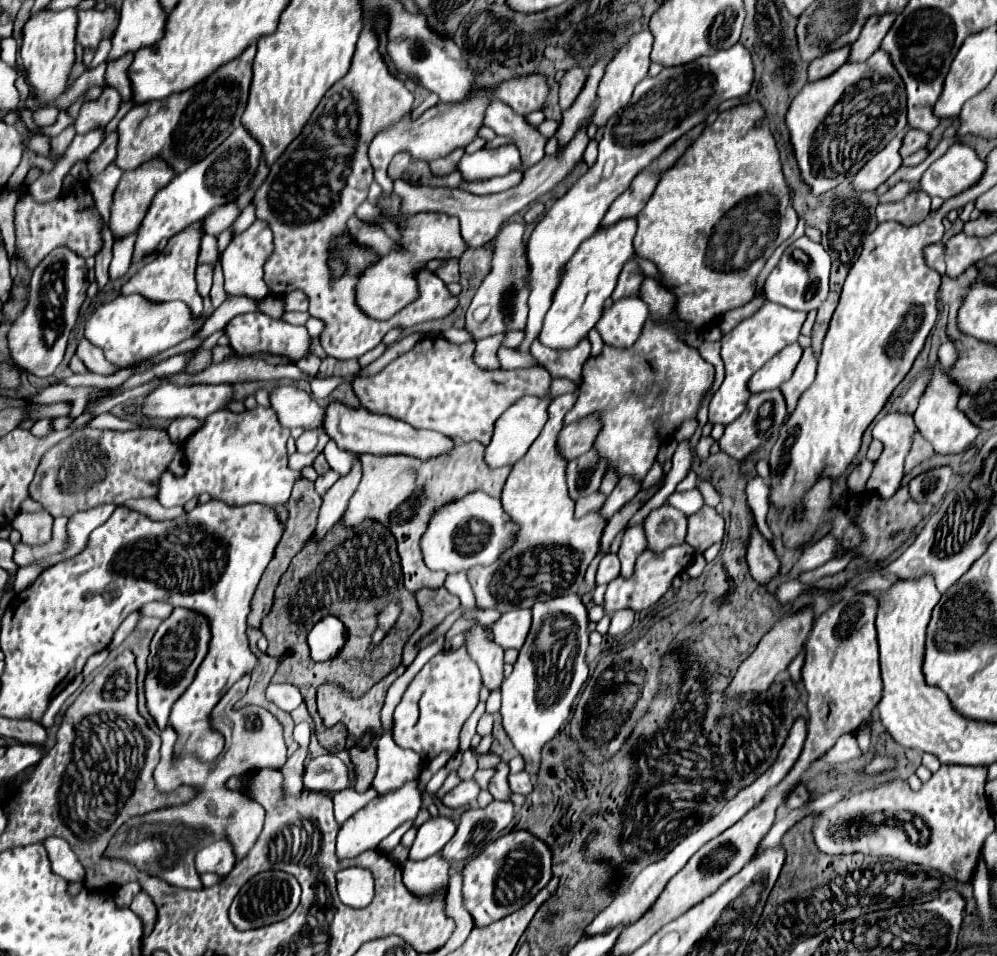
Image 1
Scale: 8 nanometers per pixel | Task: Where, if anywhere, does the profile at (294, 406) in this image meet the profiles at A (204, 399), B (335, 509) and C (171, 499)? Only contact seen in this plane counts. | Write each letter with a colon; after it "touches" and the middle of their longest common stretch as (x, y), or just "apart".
A: apart
B: apart
C: touches (277, 419)

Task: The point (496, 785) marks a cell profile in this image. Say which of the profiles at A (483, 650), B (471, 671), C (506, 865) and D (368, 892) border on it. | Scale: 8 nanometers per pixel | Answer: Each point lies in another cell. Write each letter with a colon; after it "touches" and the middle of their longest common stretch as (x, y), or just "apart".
A: apart
B: apart
C: apart
D: apart

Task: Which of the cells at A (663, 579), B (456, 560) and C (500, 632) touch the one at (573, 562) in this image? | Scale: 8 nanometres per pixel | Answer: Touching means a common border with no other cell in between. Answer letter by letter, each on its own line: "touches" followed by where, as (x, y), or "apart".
A: apart
B: touches (506, 549)
C: touches (516, 608)

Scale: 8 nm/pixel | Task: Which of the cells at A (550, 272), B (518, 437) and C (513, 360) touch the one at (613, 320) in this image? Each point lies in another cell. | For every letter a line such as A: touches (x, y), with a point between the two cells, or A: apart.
A: apart
B: apart
C: apart

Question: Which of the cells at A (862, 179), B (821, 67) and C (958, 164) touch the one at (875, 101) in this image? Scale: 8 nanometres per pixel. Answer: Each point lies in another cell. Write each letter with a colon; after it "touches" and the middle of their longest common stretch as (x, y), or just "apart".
A: touches (876, 153)
B: touches (830, 73)
C: apart

